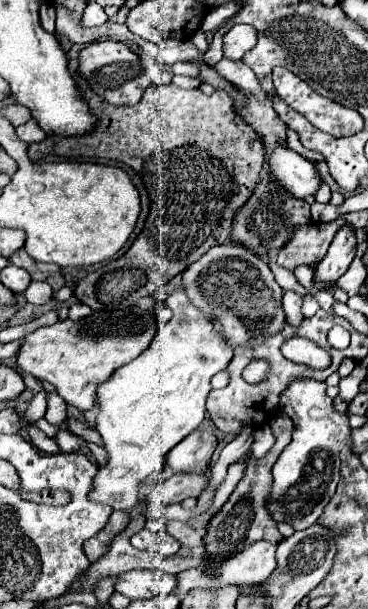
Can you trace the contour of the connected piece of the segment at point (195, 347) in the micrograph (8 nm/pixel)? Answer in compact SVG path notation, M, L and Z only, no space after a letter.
M176 288L168 294L166 304L172 310L170 322L162 326L154 342L146 352L142 352L134 362L128 362L126 366L118 368L110 380L106 380L102 386L98 386L98 418L96 418L96 430L100 432L104 440L104 448L108 452L108 464L100 466L94 480L92 490L88 498L92 502L114 506L114 510L132 510L140 498L142 498L142 486L144 492L160 480L160 472L166 462L166 454L184 440L190 432L194 432L206 414L206 396L212 390L210 378L224 370L232 358L232 348L224 342L222 334L216 334L210 324L210 316L196 310L186 292L182 288Z

